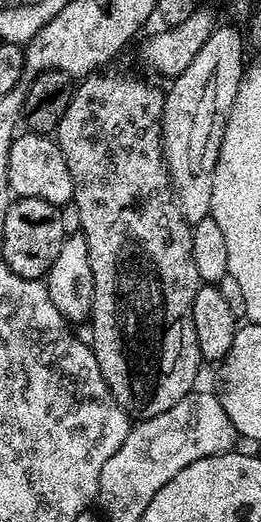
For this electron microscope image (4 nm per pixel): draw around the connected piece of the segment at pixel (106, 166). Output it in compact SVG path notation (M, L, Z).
M94 72L84 79L74 89L73 98L67 104L66 111L58 122L55 131L55 141L63 152L63 160L67 160L67 168L71 168L73 181L72 205L79 212L81 234L89 249L91 274L93 276L93 338L91 345L95 360L99 360L99 372L103 372L103 380L107 380L107 388L115 396L126 414L137 420L148 420L167 412L167 408L175 408L179 400L183 400L194 389L197 373L203 367L203 359L199 352L199 344L195 336L195 320L193 305L195 292L203 285L199 271L192 256L193 226L181 213L181 207L175 197L175 191L169 177L169 166L165 163L165 143L161 137L161 121L165 111L165 90L155 83L140 78L137 74L105 74L109 72Z

